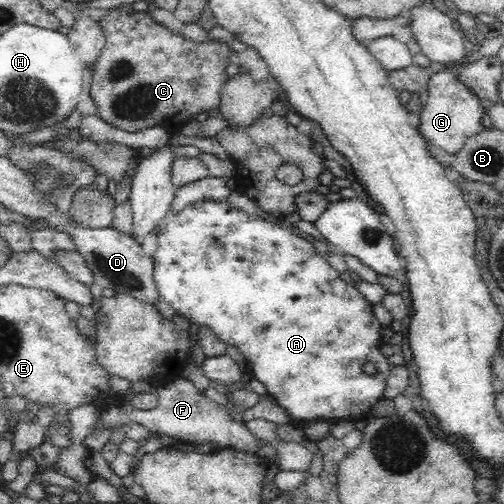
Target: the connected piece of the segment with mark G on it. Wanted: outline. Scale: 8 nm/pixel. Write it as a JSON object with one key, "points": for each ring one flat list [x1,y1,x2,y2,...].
{"points":[[452,67,449,71,451,77,440,74,430,80,427,85,430,93,428,105,423,108,420,124,416,127,428,145,436,146,451,156,455,156,462,150,468,138,484,129,481,120,485,113,481,100,464,84,461,84,461,80,454,75,454,69,457,67]]}

